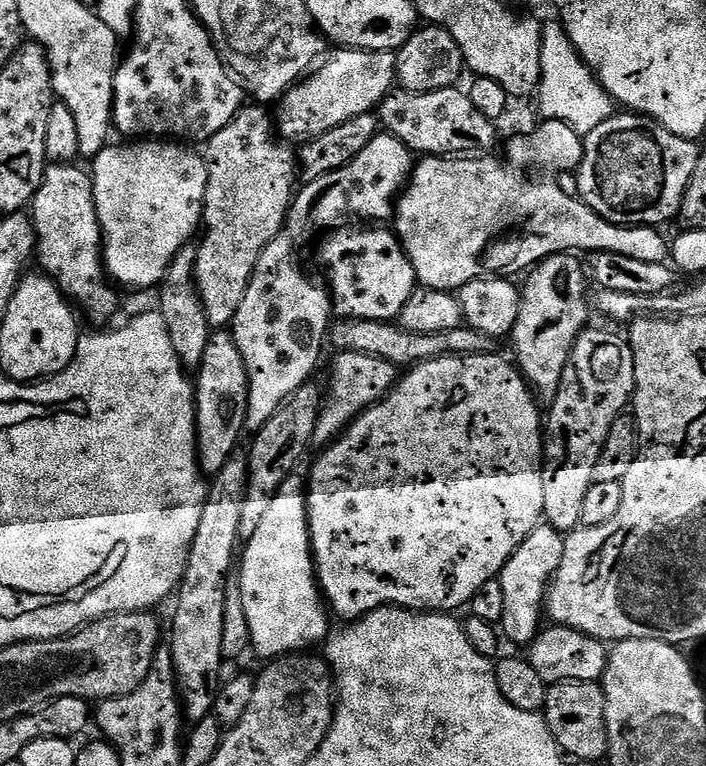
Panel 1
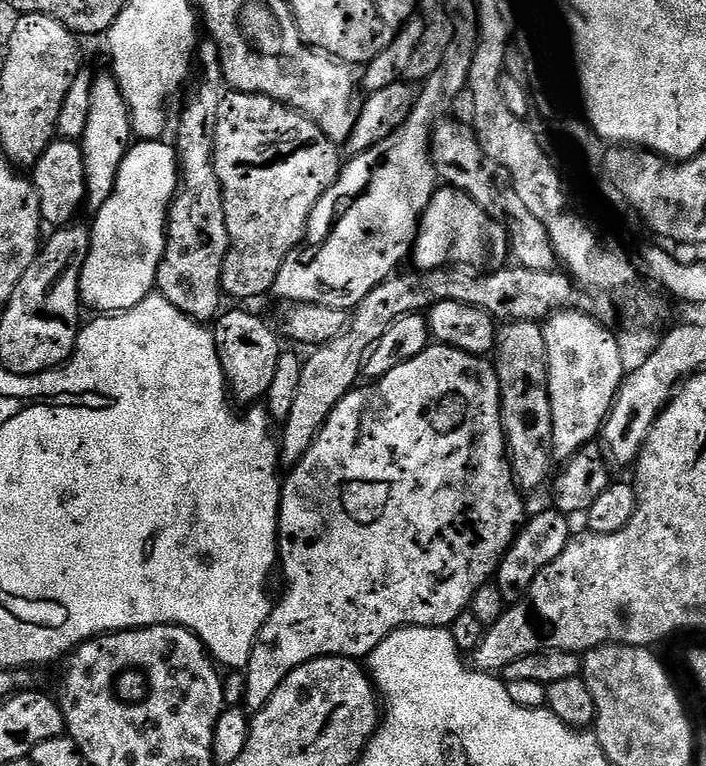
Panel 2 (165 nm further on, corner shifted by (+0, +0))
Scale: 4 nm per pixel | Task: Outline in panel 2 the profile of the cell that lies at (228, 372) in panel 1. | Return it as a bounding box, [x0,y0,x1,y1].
[211,306,278,400]

